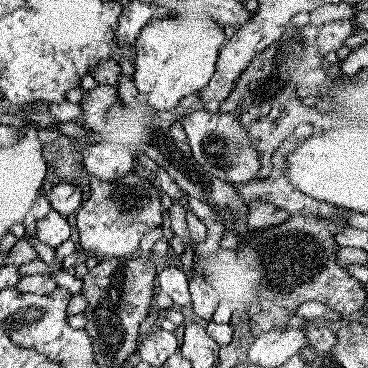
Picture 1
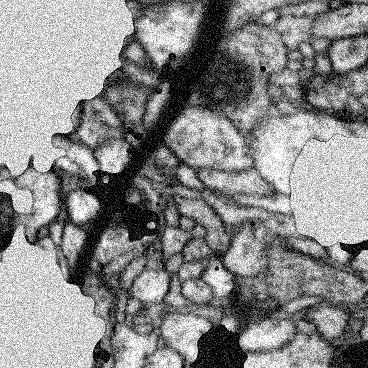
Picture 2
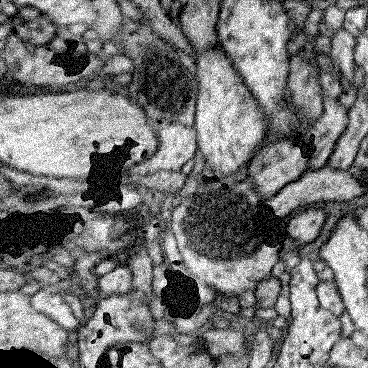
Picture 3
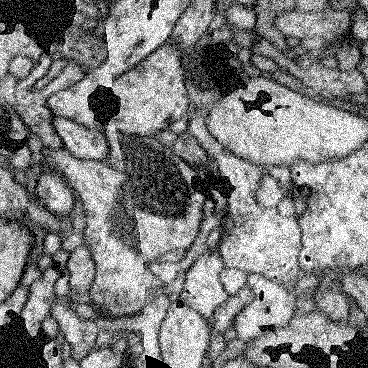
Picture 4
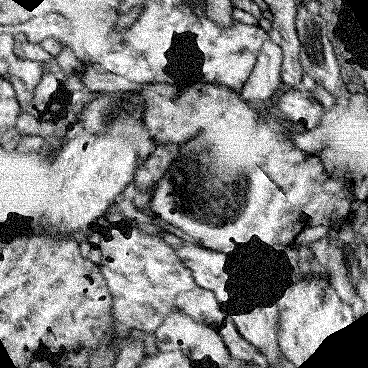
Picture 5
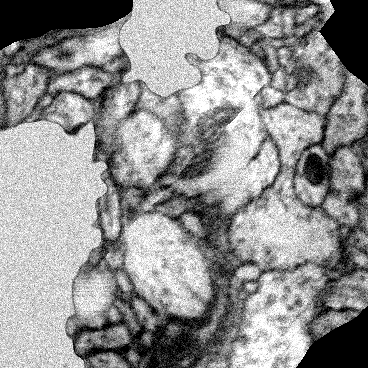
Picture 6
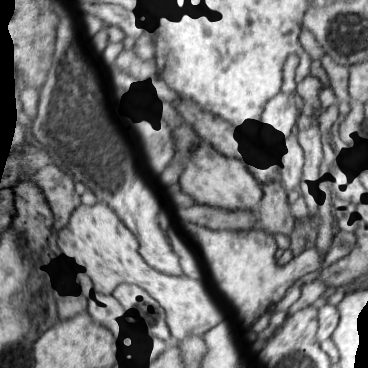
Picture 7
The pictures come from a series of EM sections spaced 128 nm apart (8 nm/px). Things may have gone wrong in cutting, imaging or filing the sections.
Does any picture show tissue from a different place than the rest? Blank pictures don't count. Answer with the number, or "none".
none

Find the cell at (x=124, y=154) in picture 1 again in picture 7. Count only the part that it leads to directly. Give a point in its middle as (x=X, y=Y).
(x=277, y=118)

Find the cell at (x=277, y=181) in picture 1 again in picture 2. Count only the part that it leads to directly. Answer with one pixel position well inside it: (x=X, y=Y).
(x=228, y=183)

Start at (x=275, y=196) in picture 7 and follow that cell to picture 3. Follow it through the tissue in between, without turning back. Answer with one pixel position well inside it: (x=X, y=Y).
(x=267, y=290)

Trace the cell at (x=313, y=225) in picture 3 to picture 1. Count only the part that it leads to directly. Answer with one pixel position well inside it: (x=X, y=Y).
(x=65, y=198)

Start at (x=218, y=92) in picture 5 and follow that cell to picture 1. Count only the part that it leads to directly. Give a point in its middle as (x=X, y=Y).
(x=176, y=57)

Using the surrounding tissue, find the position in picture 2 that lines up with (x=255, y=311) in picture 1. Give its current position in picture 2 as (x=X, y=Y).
(x=252, y=300)

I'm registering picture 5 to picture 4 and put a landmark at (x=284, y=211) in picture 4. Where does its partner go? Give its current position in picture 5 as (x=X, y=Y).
(x=106, y=268)

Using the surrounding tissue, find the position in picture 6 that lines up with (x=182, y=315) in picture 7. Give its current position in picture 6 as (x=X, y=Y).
(x=298, y=139)

